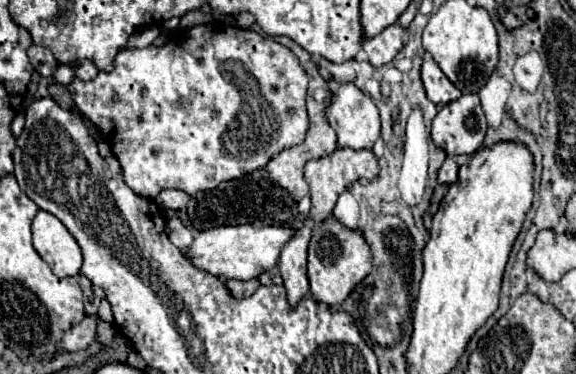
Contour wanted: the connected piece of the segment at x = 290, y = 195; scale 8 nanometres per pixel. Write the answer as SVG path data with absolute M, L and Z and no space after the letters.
M309 88L309 94L307 94L307 112L309 112L311 126L303 144L279 152L261 170L245 174L243 178L223 182L213 190L205 190L193 196L187 204L187 214L193 228L209 230L209 228L229 226L229 224L251 224L257 220L261 224L285 224L293 218L293 208L303 196L309 194L309 186L303 178L303 166L313 158L323 158L323 156L333 154L337 148L335 130L329 126L327 116L325 116L325 108L331 102L331 92L327 90L327 96L323 102L317 102L311 96L311 92L313 88Z

